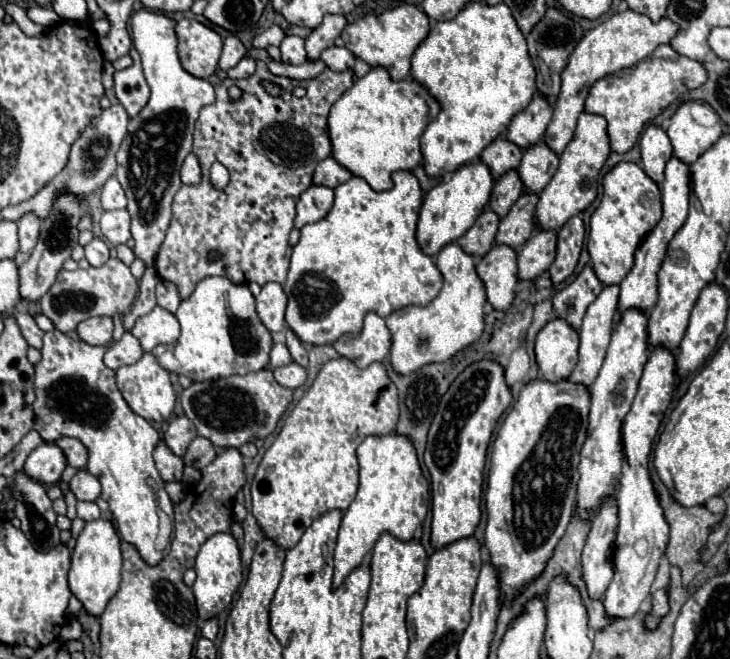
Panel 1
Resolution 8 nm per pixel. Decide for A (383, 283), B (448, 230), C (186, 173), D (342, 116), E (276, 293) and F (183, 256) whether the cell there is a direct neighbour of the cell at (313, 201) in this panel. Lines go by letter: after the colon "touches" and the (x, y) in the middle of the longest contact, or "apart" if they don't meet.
A: touches (325, 215)
B: apart
C: apart
D: apart
E: apart
F: touches (297, 202)

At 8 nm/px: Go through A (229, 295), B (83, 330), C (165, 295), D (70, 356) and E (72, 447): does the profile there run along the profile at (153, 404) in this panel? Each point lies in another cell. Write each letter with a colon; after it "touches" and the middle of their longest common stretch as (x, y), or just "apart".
A: touches (158, 362)
B: apart
C: apart
D: touches (128, 404)
E: apart

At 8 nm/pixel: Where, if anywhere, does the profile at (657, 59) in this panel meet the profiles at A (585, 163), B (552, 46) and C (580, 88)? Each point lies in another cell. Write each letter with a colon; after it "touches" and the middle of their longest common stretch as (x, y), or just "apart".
A: touches (606, 126)
B: apart
C: touches (620, 70)

